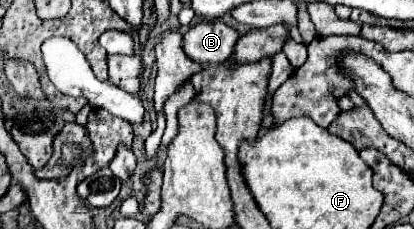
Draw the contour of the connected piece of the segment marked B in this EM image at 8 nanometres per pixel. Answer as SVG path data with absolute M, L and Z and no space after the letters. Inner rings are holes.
M201 21L183 35L183 49L195 63L223 63L233 55L239 33L219 21Z

